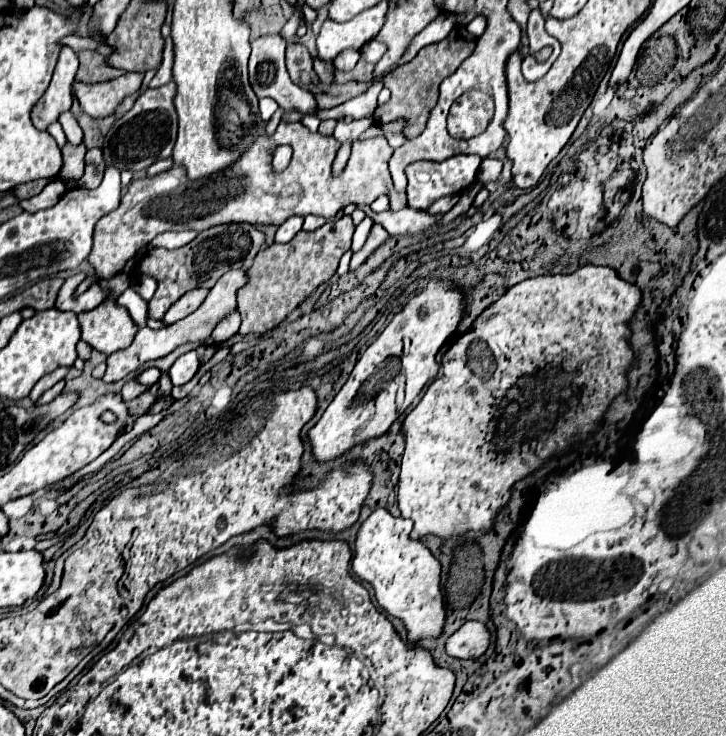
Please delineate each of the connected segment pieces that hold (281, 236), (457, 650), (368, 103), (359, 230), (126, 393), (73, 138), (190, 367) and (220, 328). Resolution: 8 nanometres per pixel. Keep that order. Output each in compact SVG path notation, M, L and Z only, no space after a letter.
M299 215L287 219L283 225L279 225L279 229L277 229L277 233L275 233L275 241L277 241L277 243L287 243L287 241L291 241L291 239L301 231L301 225L303 225L303 217L299 217Z
M467 621L455 631L445 645L445 651L457 659L479 659L491 641L491 633L481 621Z
M373 85L367 93L345 101L333 109L315 109L309 115L317 115L319 119L331 119L331 117L351 117L351 119L363 119L363 117L373 117L373 111L377 109L377 95L379 95L381 85Z
M365 217L365 219L355 227L355 233L353 233L353 245L351 245L351 251L353 251L353 253L359 251L359 249L365 245L371 227L373 227L373 219L371 219L371 217Z
M132 379L123 386L120 394L124 401L130 401L141 395L143 392L149 389L149 387L150 386L139 385L135 379Z
M71 111L63 113L63 115L59 117L59 123L63 125L63 131L65 131L65 135L67 135L67 141L69 141L71 145L81 145L81 143L83 143L83 129L79 127L79 123L77 123L75 117L71 115Z
M189 351L185 355L181 355L171 369L167 371L167 375L171 377L173 385L185 385L187 381L191 381L195 377L195 373L199 371L199 357L197 351Z
M235 311L235 313L231 313L229 317L225 317L225 319L217 325L217 329L213 331L213 341L215 341L215 343L225 343L229 337L233 337L233 335L239 331L239 327L241 327L241 317L239 317L239 313Z

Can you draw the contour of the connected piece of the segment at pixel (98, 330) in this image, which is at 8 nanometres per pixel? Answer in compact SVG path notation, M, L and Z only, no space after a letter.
M121 273L109 281L99 281L101 289L105 289L109 295L105 297L105 301L101 305L97 305L95 309L91 311L81 311L79 313L79 327L81 327L81 339L87 341L93 349L105 353L105 355L111 355L113 351L119 351L119 349L125 349L131 345L135 333L139 331L139 327L135 325L135 321L131 319L129 311L121 305L117 305L117 299L119 295L129 287L129 275Z

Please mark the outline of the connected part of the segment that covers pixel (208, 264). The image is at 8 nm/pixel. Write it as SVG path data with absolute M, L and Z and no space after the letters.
M225 223L225 225L217 225L217 227L209 227L207 231L201 231L191 243L187 243L185 247L179 249L149 249L141 261L137 263L135 273L143 275L155 275L159 287L157 293L154 293L151 301L149 302L148 317L153 319L162 319L165 311L189 289L197 287L197 285L207 285L213 287L215 281L231 271L241 267L243 257L251 255L255 257L255 253L259 251L259 247L263 245L265 235L249 225L249 223Z

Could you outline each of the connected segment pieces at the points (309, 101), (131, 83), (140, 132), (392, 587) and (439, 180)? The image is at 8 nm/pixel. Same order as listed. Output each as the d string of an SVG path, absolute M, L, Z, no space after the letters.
M263 35L255 41L251 41L251 57L249 57L249 81L257 97L273 97L279 107L285 109L299 109L299 111L313 111L317 107L315 97L307 91L295 85L289 79L289 73L285 69L285 45L287 41L281 39L281 35Z
M125 73L117 79L93 85L75 83L75 97L79 99L83 111L89 117L99 119L113 115L125 97L139 91L141 81L143 81L141 73Z
M167 83L157 89L147 89L123 117L115 121L103 141L103 159L107 167L141 171L159 159L169 159L177 137L177 111L173 107L173 93L177 85Z
M375 509L359 527L355 539L353 571L359 579L371 583L377 603L403 621L409 645L423 639L439 639L447 621L445 597L441 593L441 563L421 543L411 541L411 519L393 517L387 509Z
M459 154L451 159L443 161L443 163L435 163L435 161L417 161L407 165L407 203L409 207L415 209L427 209L429 205L433 205L437 199L447 197L447 195L457 195L461 191L465 191L467 187L471 187L477 181L477 171L481 165L481 157L476 154Z

